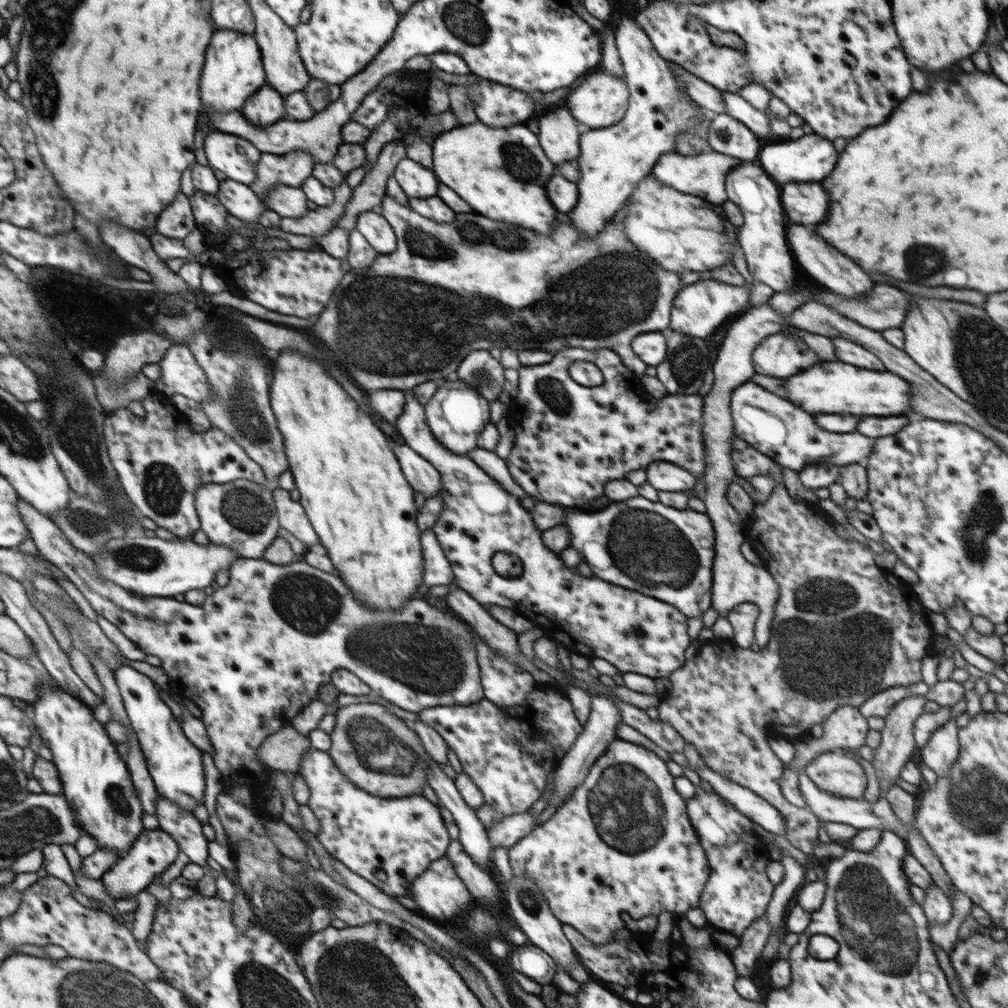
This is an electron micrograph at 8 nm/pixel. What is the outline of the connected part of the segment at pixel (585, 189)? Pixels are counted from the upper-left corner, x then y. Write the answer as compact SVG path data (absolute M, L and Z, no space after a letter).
M623 16L619 21L620 24L615 30L616 48L624 67L624 81L629 91L629 107L624 118L616 122L616 125L604 129L591 129L580 135L580 154L577 160L580 169L580 180L577 184L579 198L578 204L570 211L568 218L578 228L579 234L587 238L599 236L605 224L624 207L638 182L651 174L652 167L658 158L664 153L676 152L680 136L684 132L696 130L700 126L701 118L706 116L702 108L689 98L688 94L685 94L685 90L680 89L668 61L656 52L652 41L642 27L630 17Z

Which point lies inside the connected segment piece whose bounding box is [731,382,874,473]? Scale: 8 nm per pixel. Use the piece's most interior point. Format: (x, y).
(790, 437)

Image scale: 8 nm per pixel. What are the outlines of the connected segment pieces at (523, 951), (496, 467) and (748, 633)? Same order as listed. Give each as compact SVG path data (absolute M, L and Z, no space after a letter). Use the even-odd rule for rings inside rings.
M530 942L526 945L518 946L512 952L510 964L516 972L524 974L524 976L542 986L554 985L552 979L556 974L555 960L549 954L546 954L544 950Z
M476 447L471 450L468 456L478 465L490 478L494 478L496 482L503 486L510 494L519 497L520 500L526 503L535 503L538 500L530 498L528 493L525 493L521 486L512 478L508 470L505 459L500 458L494 451L484 450L483 448Z
M744 602L728 613L726 620L730 621L734 628L735 636L732 639L734 643L745 649L752 646L752 643L755 642L754 628L758 616L759 609L750 602Z

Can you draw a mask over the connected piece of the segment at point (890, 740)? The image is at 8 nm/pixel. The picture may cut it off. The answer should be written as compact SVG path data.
M920 695L914 697L907 697L901 700L897 706L892 709L892 712L884 718L885 727L881 732L881 744L875 749L875 755L872 758L872 766L876 770L876 775L887 778L891 785L896 784L897 780L901 778L901 770L904 768L906 761L912 756L912 752L916 750L914 735L914 722L925 712L924 707L927 703L927 698Z

